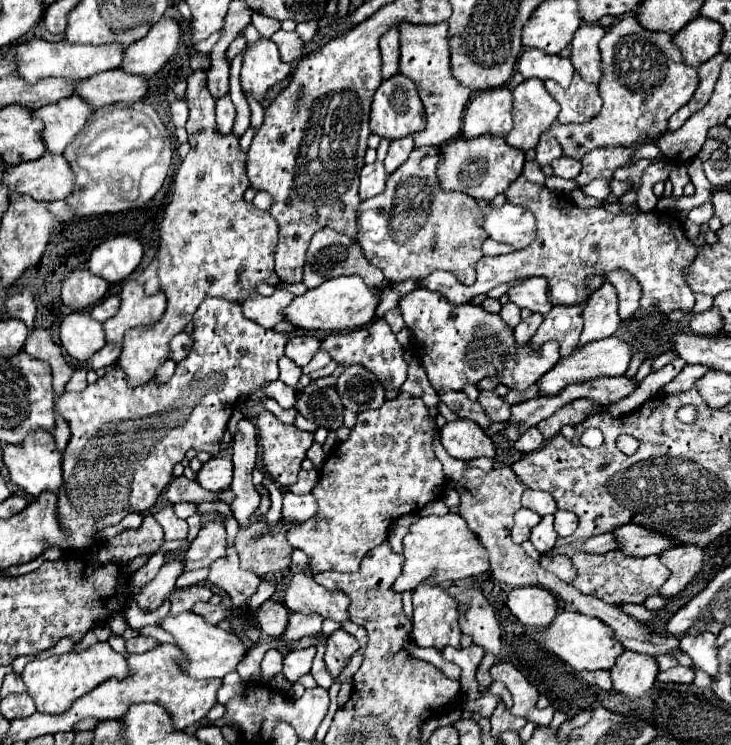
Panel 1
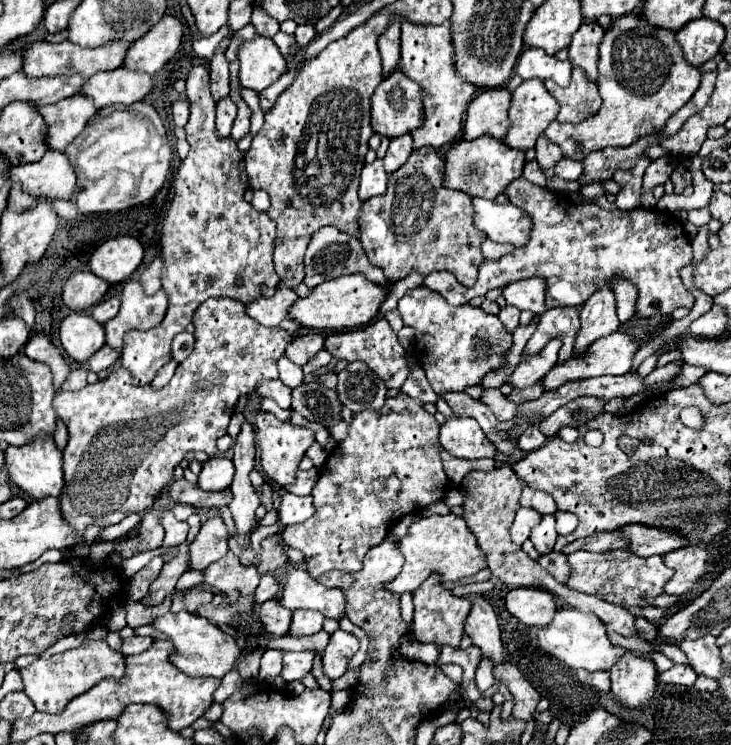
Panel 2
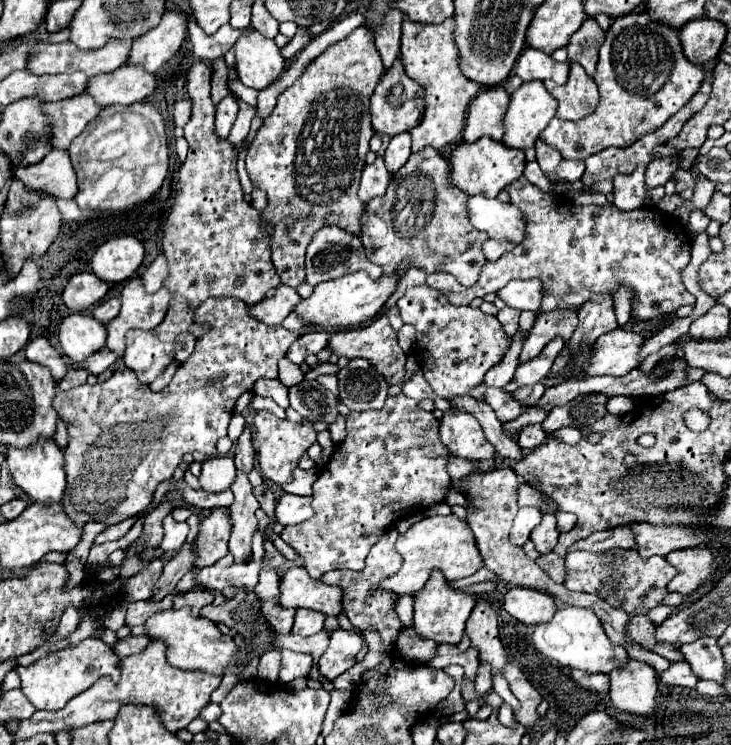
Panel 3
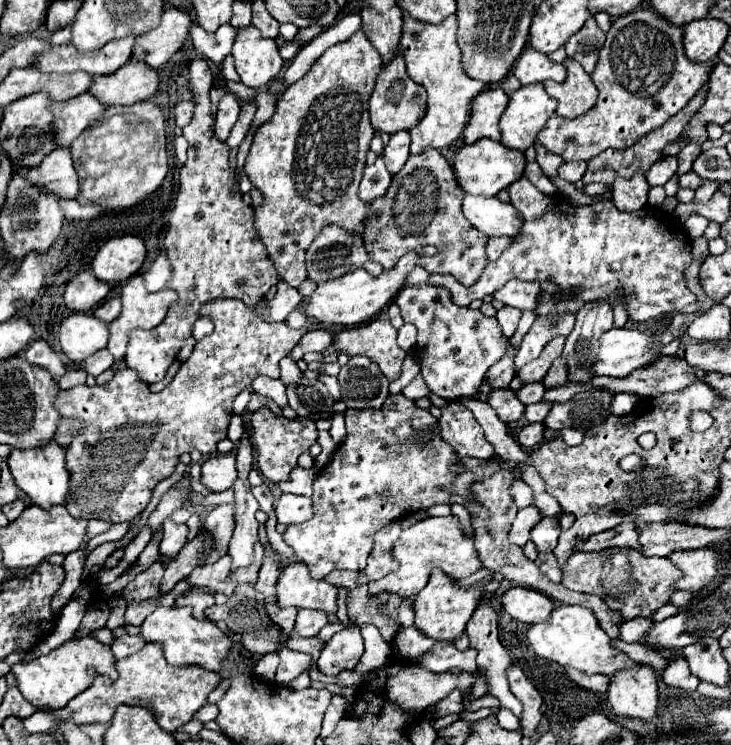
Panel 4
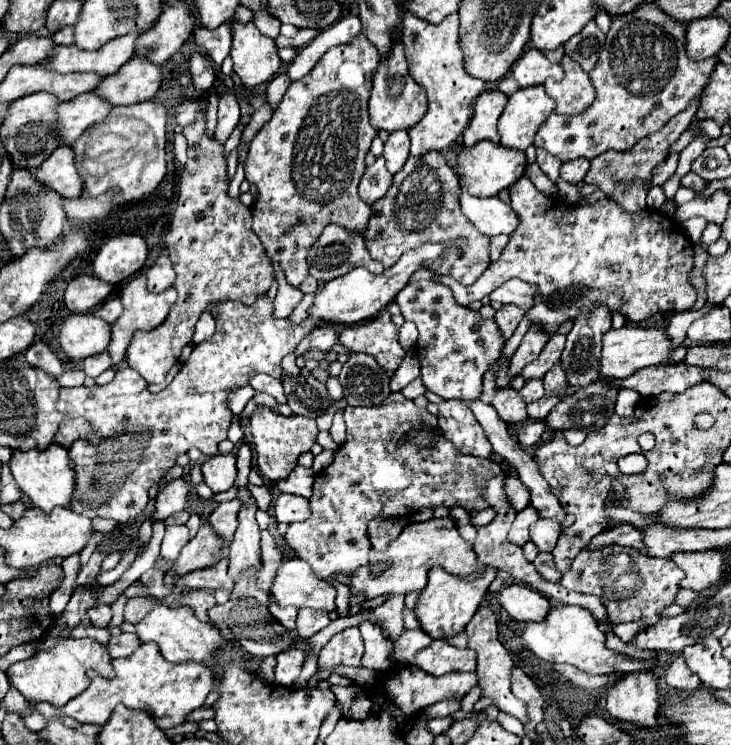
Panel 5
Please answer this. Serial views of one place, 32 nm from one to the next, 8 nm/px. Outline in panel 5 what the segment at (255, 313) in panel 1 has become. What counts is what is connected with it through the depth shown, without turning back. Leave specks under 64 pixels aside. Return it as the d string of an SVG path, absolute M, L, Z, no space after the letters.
M272 262L272 267L274 268L275 277L278 282L278 294L274 298L274 316L276 318L286 318L296 308L296 304L302 300L302 292L298 288L290 286L284 280L283 270L280 264Z

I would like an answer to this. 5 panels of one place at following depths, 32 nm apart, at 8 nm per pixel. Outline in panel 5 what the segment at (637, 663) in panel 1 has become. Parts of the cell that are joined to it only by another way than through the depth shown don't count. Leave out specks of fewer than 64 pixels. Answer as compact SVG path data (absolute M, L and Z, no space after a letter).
M636 670L622 674L618 682L608 690L608 714L636 722L646 728L656 728L656 710L658 710L658 686L652 670Z

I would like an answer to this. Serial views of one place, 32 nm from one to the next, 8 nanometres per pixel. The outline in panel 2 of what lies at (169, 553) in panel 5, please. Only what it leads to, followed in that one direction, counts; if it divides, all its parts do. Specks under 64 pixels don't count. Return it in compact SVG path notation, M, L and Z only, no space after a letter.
M164 510L164 512L162 512L162 516L160 516L160 524L162 524L164 530L166 530L164 544L168 544L168 546L180 546L180 544L186 540L188 524L176 520L174 514L172 514L172 510Z

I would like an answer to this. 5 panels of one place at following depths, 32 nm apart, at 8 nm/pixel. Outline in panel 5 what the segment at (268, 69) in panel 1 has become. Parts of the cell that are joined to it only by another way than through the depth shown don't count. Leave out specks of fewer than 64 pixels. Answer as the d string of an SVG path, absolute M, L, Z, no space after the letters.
M230 22L230 26L234 34L230 52L234 60L234 72L240 76L246 88L264 86L278 74L282 64L276 42L268 36L262 36L254 22Z

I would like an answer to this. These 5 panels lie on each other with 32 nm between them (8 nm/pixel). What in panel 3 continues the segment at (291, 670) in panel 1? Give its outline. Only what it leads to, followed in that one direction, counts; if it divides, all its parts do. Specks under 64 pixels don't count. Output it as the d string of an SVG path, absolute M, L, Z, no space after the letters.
M282 650L282 670L280 670L280 680L284 684L308 676L312 668L312 656L310 654L300 654L292 650Z

